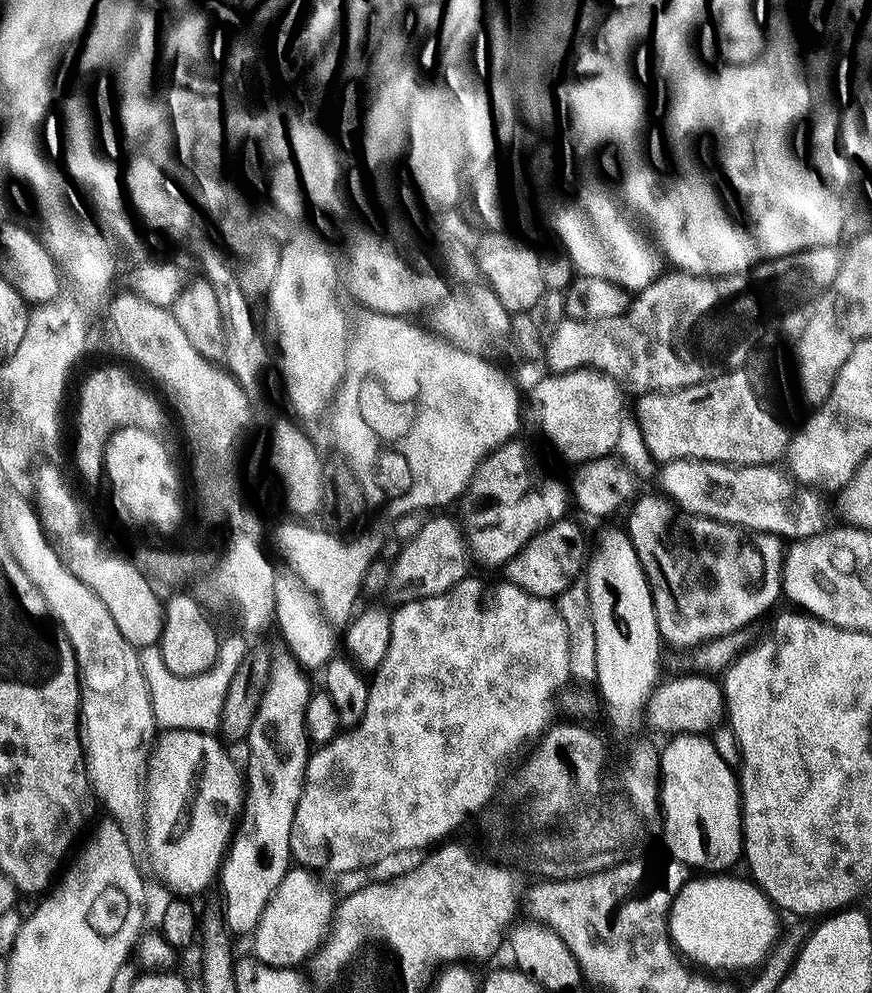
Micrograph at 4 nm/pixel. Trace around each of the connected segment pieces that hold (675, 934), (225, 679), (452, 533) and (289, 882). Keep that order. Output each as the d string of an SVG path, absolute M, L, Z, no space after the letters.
M704 874L701 880L689 879L672 899L668 915L668 933L677 953L685 961L693 960L697 969L712 974L759 969L780 936L781 917L772 901L751 879L735 880L728 875L732 874Z
M243 635L232 636L216 652L216 660L204 671L197 676L175 676L166 670L166 666L158 658L152 658L149 664L143 665L144 680L148 684L148 694L152 703L152 714L156 719L157 725L161 729L171 730L173 732L207 732L215 733L220 724L220 712L223 710L223 704L229 699L231 690L231 679L234 678L235 672L246 657L248 644L243 640Z
M444 514L433 515L419 534L399 545L400 553L397 554L396 561L391 561L383 591L385 597L389 596L393 600L393 605L434 598L438 594L449 592L458 582L469 579L470 553L468 543L464 541L461 521L457 517L455 520L452 516L440 515Z
M299 866L289 868L288 873L282 878L278 890L274 890L274 894L258 922L256 931L251 937L250 943L256 947L256 952L254 951L255 959L268 964L271 968L300 966L324 943L332 926L334 899L332 900L331 894L315 879L319 880L307 868Z

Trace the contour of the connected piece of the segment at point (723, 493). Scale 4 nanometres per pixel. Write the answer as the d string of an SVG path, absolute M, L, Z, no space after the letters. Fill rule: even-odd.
M686 459L665 463L660 470L659 491L677 508L693 512L696 516L709 516L712 520L721 520L723 524L735 524L741 529L757 534L778 536L788 542L804 540L808 536L825 531L821 493L815 488L796 483L791 475L783 471L780 473L779 467L769 465L737 467L735 464L721 464L710 460Z

